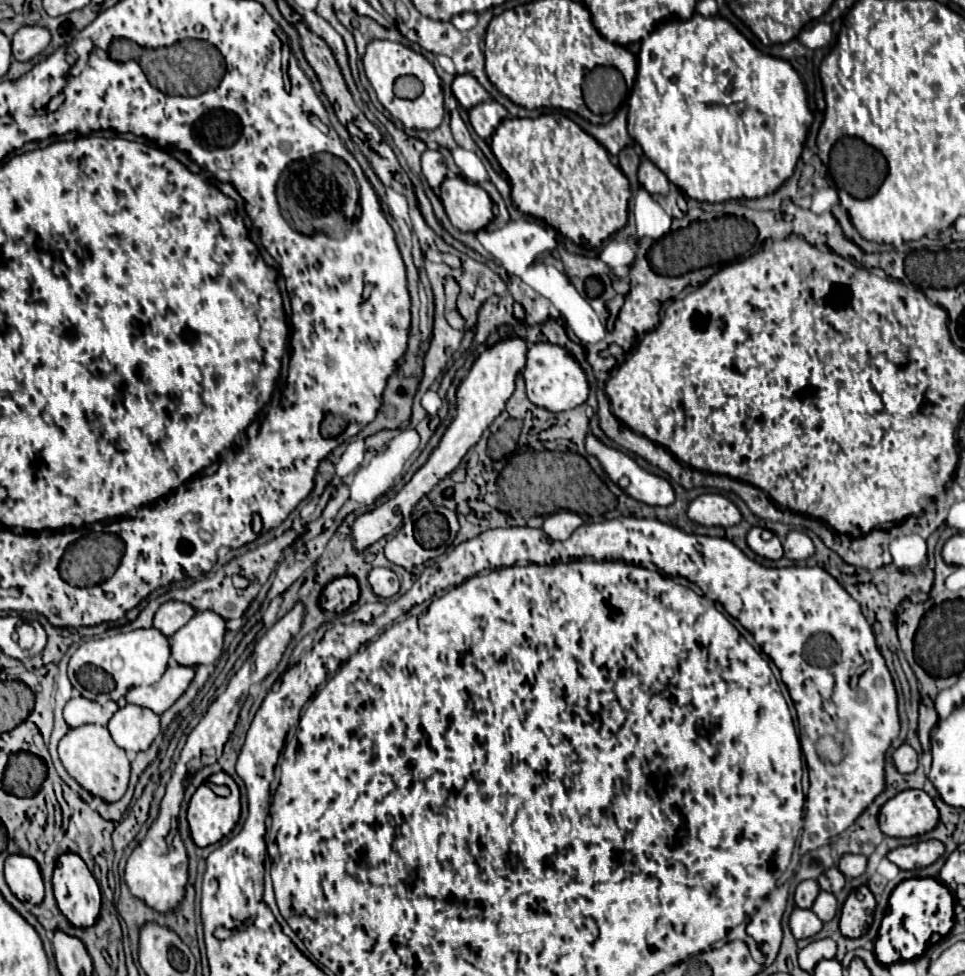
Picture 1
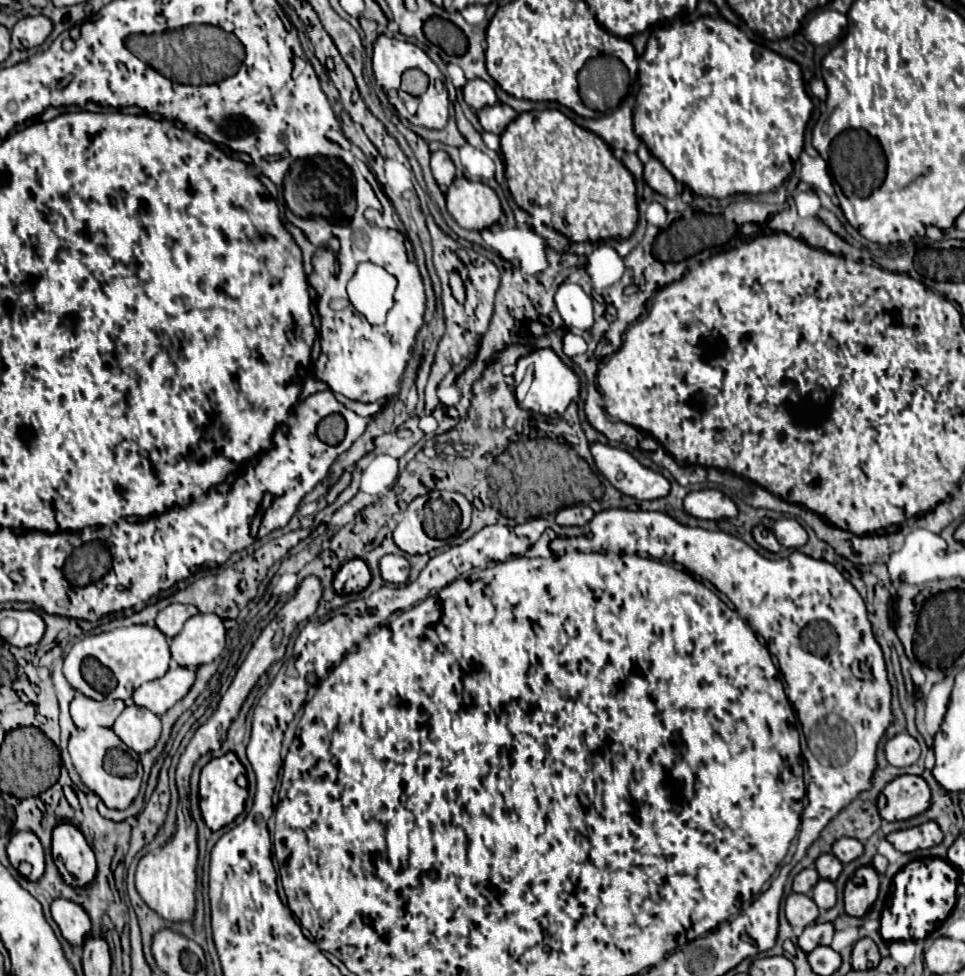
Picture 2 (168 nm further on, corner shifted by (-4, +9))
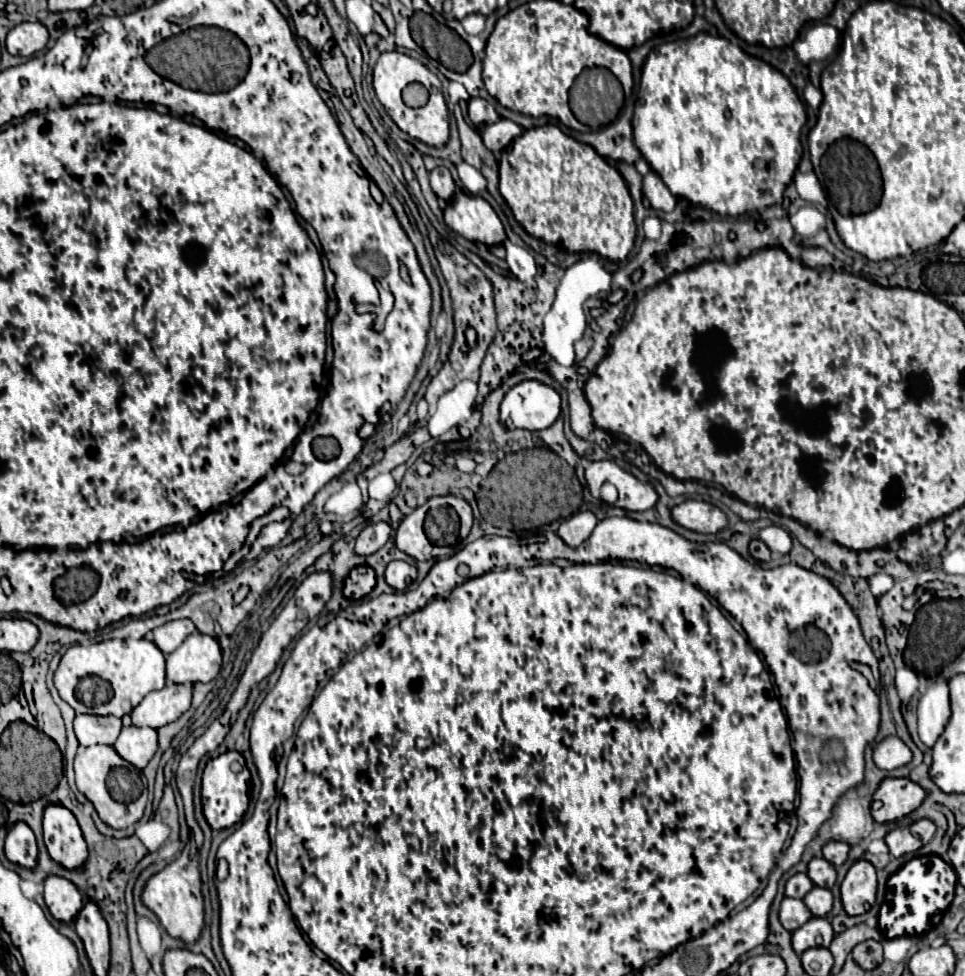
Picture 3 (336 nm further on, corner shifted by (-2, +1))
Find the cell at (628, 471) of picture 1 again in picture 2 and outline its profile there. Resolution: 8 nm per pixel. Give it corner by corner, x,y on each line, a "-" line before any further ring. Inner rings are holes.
591,444
597,470
625,496
637,500
655,500
669,494
669,482
663,474
641,466
629,452
605,444

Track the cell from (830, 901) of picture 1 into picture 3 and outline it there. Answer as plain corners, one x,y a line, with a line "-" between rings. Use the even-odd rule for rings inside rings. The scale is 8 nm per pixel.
813,886
811,892
807,892
807,896
803,898
803,902
807,904
807,908
811,910
813,916
823,918
823,916
829,914
829,910
831,910
831,906
833,906
833,894
831,894
831,890
827,890
827,888

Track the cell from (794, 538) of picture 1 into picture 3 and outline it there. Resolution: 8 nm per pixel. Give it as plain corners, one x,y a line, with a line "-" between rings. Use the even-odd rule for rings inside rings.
767,526
759,532
759,538
767,544
767,548
771,552
779,552
779,554
789,554
793,542
787,530
783,530
781,526

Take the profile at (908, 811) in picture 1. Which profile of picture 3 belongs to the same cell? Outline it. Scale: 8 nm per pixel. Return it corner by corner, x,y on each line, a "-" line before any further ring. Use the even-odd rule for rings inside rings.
885,778
873,796
883,802
883,808
873,812
873,818
879,824
909,816
925,800
923,788
909,778

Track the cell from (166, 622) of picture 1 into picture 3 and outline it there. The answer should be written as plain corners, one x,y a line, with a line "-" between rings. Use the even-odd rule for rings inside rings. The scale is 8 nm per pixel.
183,618
183,620
171,620
171,622
165,622
163,626
157,626
153,630
153,642
159,646
159,650
163,654
169,654
173,652
175,648
179,648
183,644
183,640
193,634
197,628
195,624
189,620
189,618

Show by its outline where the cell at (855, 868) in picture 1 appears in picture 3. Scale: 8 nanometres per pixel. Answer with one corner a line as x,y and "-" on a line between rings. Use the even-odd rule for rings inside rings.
829,842
823,846
823,858
829,860
833,866
841,866
849,856
851,846
845,842

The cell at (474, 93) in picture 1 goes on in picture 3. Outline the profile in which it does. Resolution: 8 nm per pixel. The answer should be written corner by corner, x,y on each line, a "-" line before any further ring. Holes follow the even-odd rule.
471,98
469,100
467,116
475,126
485,126
485,124
491,124
493,120
499,120
499,114
495,112
495,108
483,98

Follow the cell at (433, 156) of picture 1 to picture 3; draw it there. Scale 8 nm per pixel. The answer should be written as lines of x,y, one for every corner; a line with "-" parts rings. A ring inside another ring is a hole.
439,166
431,172
431,188
433,192
443,198
443,200
449,200
453,196
453,190
455,190
455,182
451,178
451,172
445,168
445,166

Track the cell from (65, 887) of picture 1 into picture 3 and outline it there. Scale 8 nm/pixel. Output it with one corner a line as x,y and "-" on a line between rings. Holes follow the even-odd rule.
51,804
45,808
43,834
49,856
67,870
79,870
87,862
87,844
75,816
59,806

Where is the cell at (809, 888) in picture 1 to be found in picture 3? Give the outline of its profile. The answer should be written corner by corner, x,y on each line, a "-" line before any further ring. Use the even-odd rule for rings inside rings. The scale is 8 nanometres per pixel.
795,874
789,878
785,886
785,896
789,898
805,898
805,894
813,888
813,882
807,874

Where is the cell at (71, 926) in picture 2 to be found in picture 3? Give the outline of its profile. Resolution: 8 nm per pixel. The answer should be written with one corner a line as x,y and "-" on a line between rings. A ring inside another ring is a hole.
49,876
45,880
45,904
53,918
63,924
73,924
83,908
83,898
79,890
59,876

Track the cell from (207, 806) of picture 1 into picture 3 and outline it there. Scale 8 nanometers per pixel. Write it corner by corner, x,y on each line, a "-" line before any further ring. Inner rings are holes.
229,750
207,762
207,766
203,770
201,794
203,794
203,814
205,814
211,830
229,828
243,818
243,814
247,812
247,806
249,806
249,794
247,794
249,778
251,778
251,774
245,766
245,760
235,750

